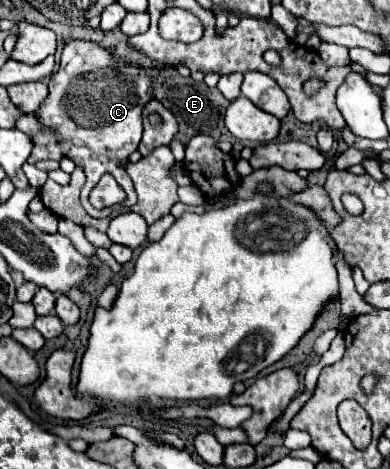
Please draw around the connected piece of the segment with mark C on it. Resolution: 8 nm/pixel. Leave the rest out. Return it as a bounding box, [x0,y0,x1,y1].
[28,40,154,218]

